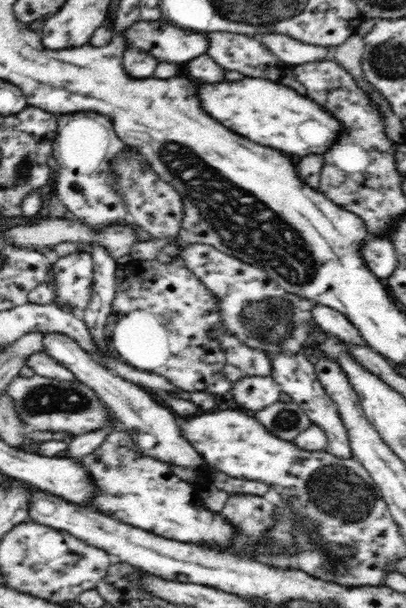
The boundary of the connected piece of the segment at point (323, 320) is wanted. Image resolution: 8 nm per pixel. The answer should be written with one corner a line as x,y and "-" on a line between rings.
316,303
315,308
312,308
312,314
313,320
316,320
319,327
327,334
336,336
347,344
366,346
362,333
341,312

